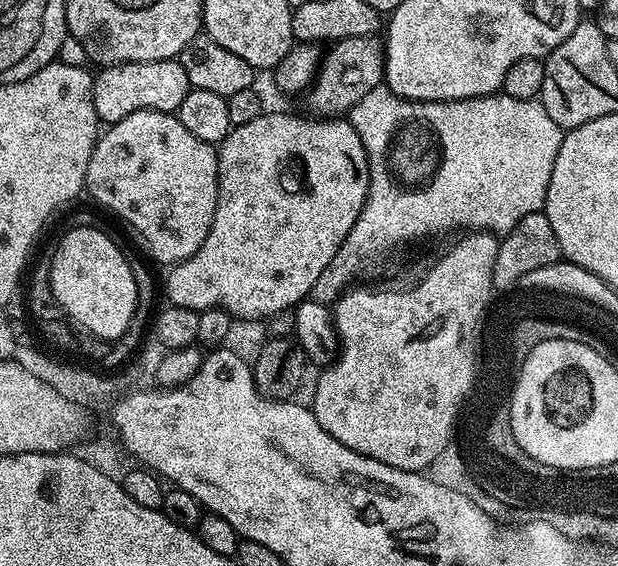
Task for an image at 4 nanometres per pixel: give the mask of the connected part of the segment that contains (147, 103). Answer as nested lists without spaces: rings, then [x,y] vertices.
[[[178,59],[144,61],[143,63],[115,63],[101,68],[94,75],[94,108],[99,120],[109,125],[137,111],[177,112],[180,101],[191,91],[188,73]]]

